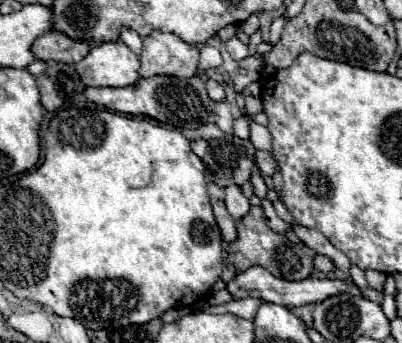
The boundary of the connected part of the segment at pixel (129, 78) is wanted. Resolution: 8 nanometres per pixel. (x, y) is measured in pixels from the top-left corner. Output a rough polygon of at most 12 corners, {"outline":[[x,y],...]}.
{"outline":[[120,40],[76,64],[86,86],[132,86],[140,58]]}

